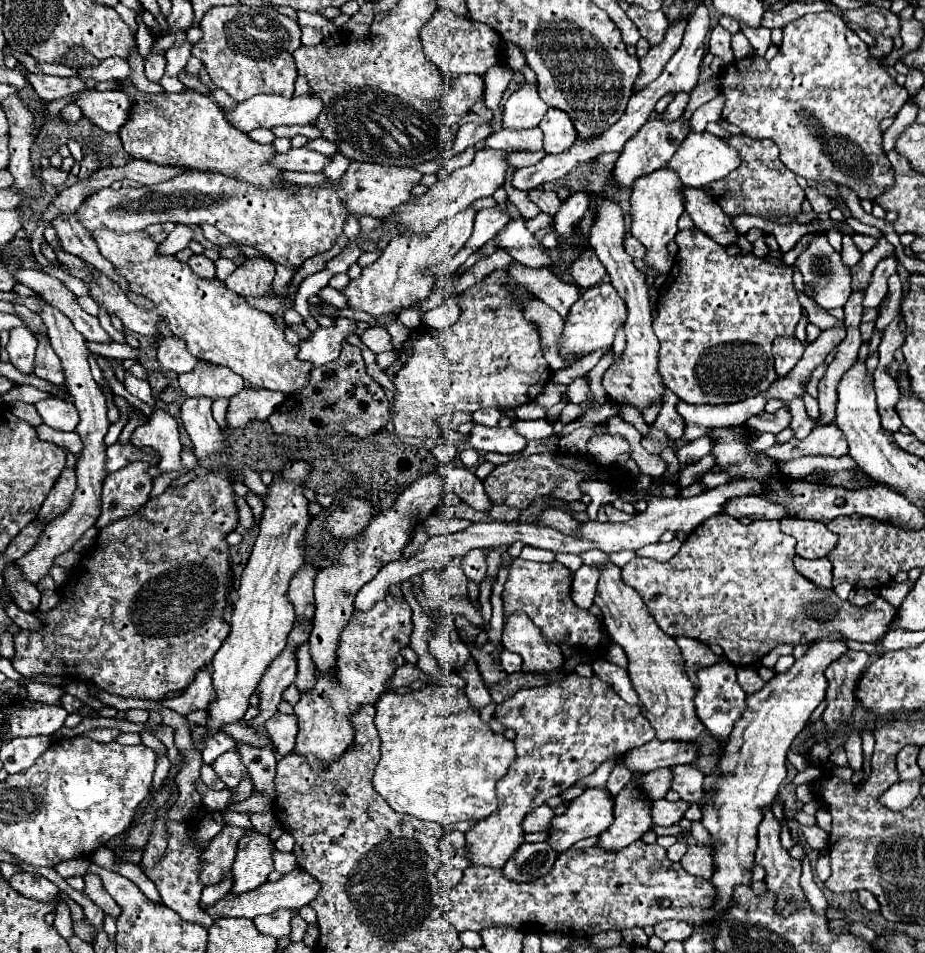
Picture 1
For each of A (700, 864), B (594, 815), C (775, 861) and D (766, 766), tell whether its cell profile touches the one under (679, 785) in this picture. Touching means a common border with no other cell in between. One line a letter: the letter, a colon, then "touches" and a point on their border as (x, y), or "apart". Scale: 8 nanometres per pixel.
A: apart
B: apart
C: apart
D: touches (703, 791)

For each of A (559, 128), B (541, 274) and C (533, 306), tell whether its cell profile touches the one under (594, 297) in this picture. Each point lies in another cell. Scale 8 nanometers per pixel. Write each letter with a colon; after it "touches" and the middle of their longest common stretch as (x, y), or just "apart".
A: apart
B: touches (572, 305)
C: touches (558, 346)

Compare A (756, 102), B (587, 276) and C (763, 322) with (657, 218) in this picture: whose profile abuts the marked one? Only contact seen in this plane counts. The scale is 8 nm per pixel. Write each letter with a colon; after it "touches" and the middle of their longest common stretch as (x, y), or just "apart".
A: apart
B: apart
C: touches (671, 265)

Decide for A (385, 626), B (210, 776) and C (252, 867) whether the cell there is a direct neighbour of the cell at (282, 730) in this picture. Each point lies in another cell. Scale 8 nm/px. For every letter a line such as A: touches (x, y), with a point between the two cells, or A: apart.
A: touches (296, 732)
B: apart
C: apart

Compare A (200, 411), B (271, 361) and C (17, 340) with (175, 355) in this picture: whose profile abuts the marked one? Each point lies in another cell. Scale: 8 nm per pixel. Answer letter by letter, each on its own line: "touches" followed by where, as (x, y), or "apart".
A: apart
B: touches (186, 346)
C: apart

